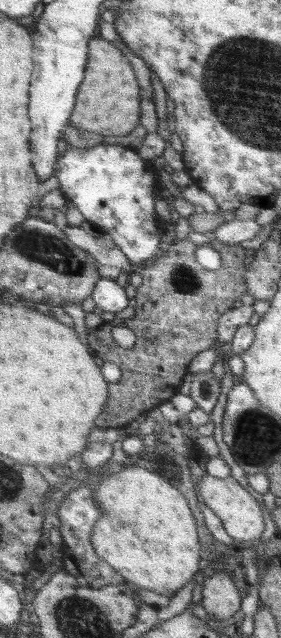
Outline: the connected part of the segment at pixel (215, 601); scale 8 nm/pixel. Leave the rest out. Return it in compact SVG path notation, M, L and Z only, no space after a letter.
M212 572L208 576L202 576L203 590L200 604L203 605L206 612L210 614L212 620L228 620L240 610L240 594L236 586L230 582L228 574Z

